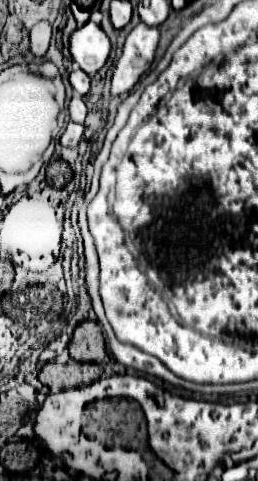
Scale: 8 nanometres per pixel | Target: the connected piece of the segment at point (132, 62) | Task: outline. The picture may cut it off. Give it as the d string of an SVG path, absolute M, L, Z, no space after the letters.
M139 23L125 39L123 53L119 57L119 63L113 71L111 79L111 95L127 95L141 75L149 69L149 65L155 59L157 45L159 45L159 27L149 27Z

